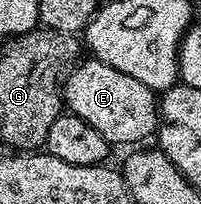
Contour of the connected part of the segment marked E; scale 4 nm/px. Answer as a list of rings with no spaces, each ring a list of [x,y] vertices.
[[[92,57],[78,62],[66,75],[63,103],[72,114],[83,117],[91,129],[99,129],[110,145],[141,145],[144,139],[152,140],[159,130],[159,99],[154,91],[143,81],[135,81],[135,77],[127,77],[127,73],[119,73],[119,69]]]

